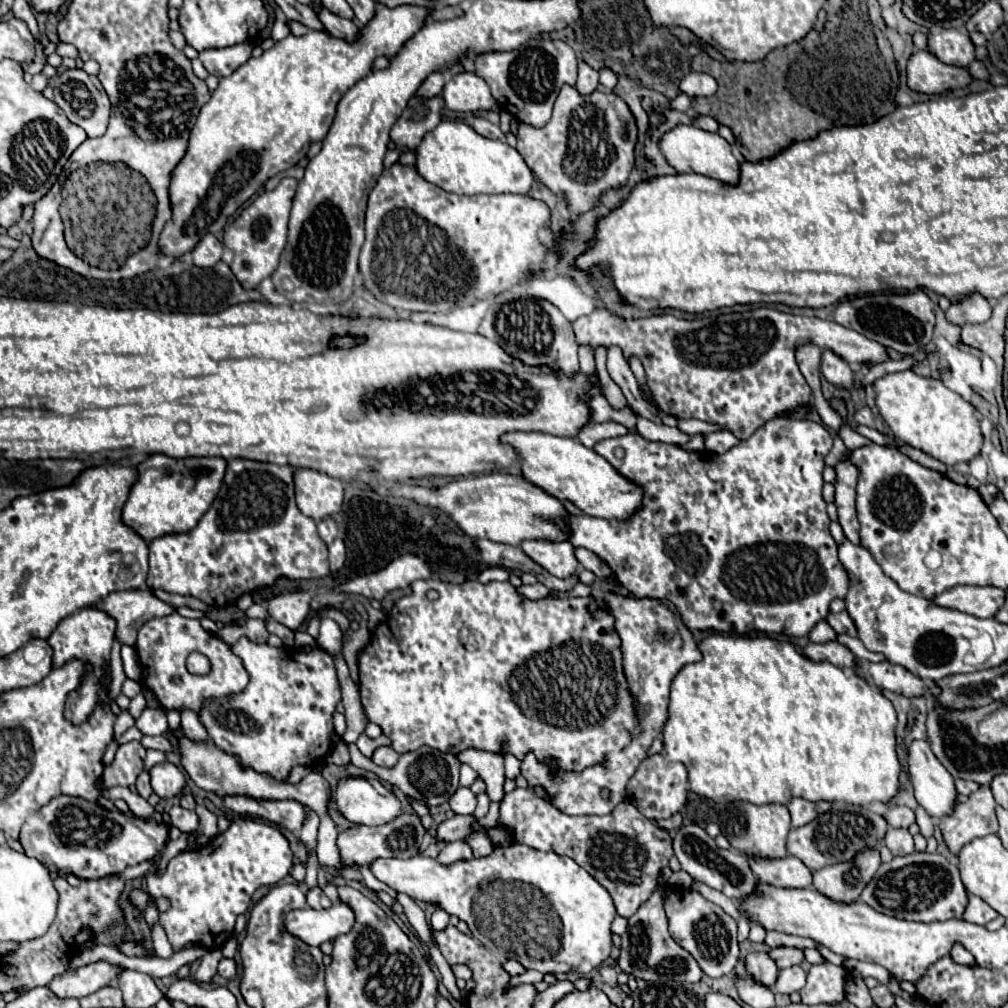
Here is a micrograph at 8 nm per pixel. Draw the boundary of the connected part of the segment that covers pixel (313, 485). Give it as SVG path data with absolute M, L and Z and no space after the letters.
M298 469L294 483L298 509L316 523L342 511L344 483L340 479L314 469Z

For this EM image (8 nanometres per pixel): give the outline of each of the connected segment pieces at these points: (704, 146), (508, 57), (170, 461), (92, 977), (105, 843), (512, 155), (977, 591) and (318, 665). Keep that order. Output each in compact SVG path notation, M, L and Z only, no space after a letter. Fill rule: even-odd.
M676 125L674 129L666 131L660 137L660 149L668 161L678 173L700 173L712 179L718 179L722 183L736 183L736 171L738 171L738 161L732 155L732 147L718 135L704 131L696 125Z
M530 39L514 51L484 53L474 61L476 75L488 83L498 105L520 123L528 123L536 129L550 121L552 107L562 85L576 85L576 55L564 41Z
M150 455L138 467L138 479L130 489L122 509L122 523L134 529L146 543L152 539L188 533L212 505L224 479L226 461L220 457L188 457L174 459L166 455Z
M90 963L86 967L80 967L80 969L70 969L62 975L58 975L56 979L50 981L48 989L66 999L66 997L74 997L74 999L80 999L80 997L86 997L102 987L106 987L116 975L118 975L120 967L118 965L110 965L110 963Z
M62 795L28 817L20 833L20 843L26 855L44 863L52 875L56 867L60 875L72 871L80 879L100 879L124 871L130 865L154 859L164 851L168 837L170 825L164 821L136 819L120 811L106 811L98 803ZM108 855L116 857L116 867L108 863Z
M440 121L436 129L428 131L416 151L416 171L428 183L456 195L478 193L516 193L526 195L534 183L530 167L520 153L504 141L492 141L478 135L472 127L460 121Z
M952 587L930 599L938 607L956 609L974 617L994 617L1004 603L1004 589L998 587Z
M240 637L232 645L232 651L242 659L246 671L250 673L250 683L240 695L210 699L198 713L214 745L228 755L236 755L240 767L266 773L280 781L284 781L290 769L296 765L320 765L332 749L332 717L340 701L340 683L336 679L332 657L320 647L314 647L312 651L300 651L290 647L272 647L268 643L254 643L248 637Z

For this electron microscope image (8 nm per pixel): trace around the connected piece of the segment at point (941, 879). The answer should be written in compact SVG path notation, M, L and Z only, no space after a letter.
M910 853L882 863L872 881L864 887L860 899L878 913L892 915L906 921L948 921L960 919L968 903L966 889L960 881L958 867L940 853Z

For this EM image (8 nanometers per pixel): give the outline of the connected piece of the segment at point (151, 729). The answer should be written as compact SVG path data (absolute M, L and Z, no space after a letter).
M152 707L144 709L140 719L136 719L136 727L144 735L162 735L164 731L168 731L164 709L152 709Z

